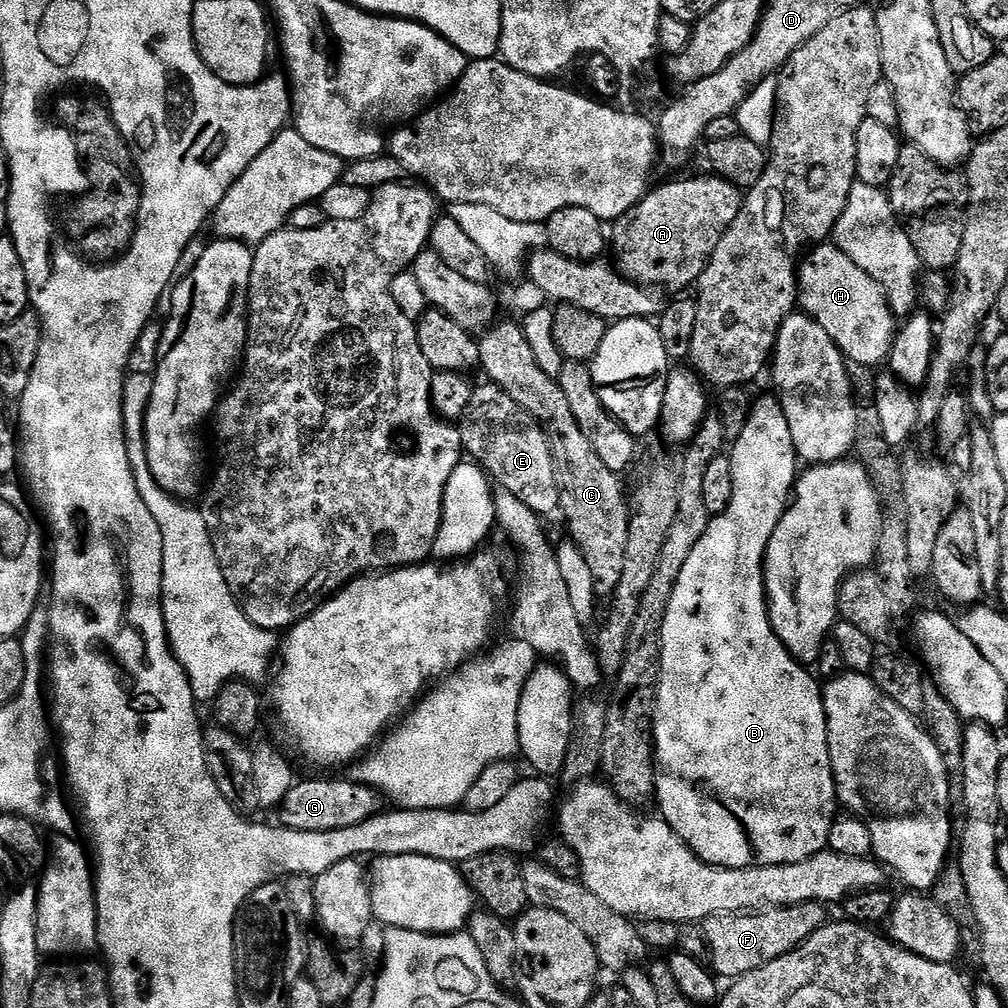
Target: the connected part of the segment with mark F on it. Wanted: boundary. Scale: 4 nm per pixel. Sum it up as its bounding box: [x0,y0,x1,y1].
[702,902,826,978]

